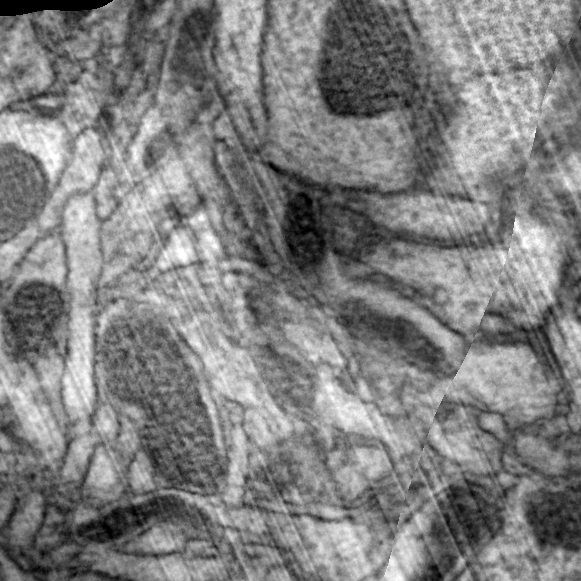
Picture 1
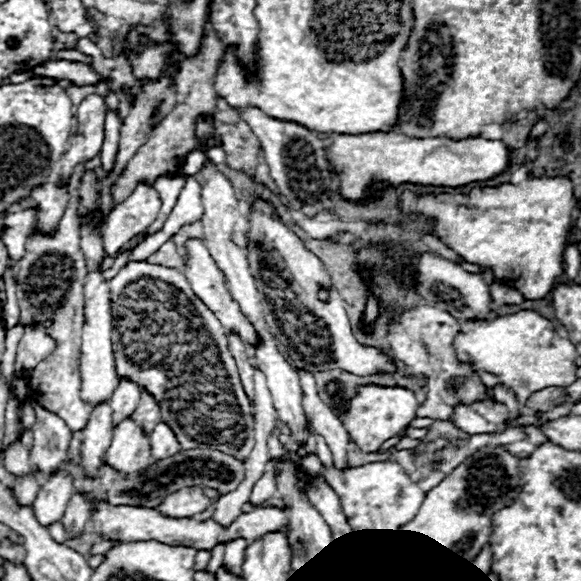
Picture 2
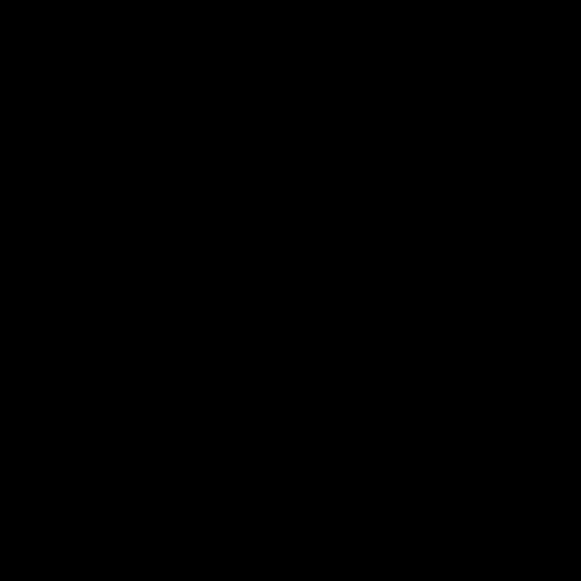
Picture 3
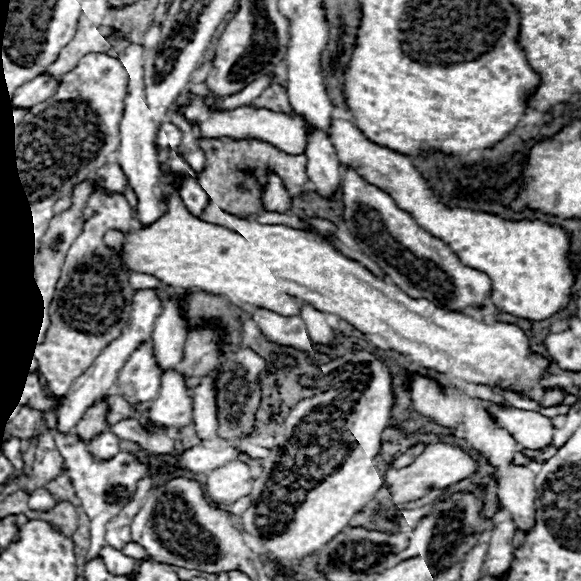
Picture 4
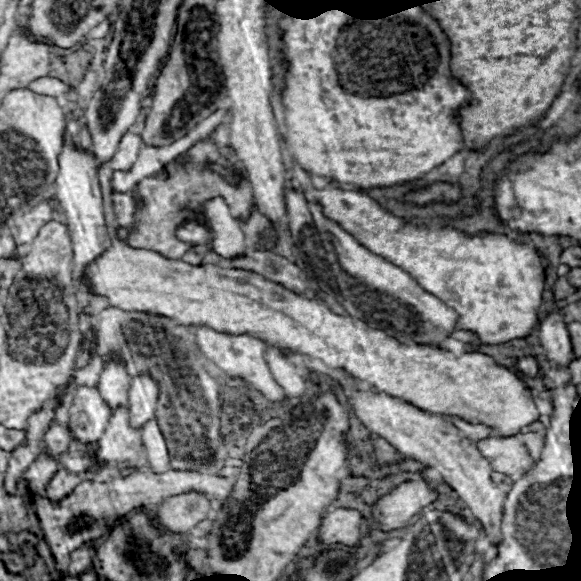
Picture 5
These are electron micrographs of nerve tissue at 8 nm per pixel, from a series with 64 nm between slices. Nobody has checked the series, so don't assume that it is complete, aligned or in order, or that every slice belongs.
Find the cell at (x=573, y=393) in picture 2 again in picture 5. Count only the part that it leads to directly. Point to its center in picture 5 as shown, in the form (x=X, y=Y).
(x=534, y=442)

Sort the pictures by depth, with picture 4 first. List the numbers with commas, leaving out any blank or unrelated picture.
4, 5, 1, 2

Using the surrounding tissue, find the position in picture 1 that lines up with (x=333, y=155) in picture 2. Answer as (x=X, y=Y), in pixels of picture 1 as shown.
(x=328, y=207)

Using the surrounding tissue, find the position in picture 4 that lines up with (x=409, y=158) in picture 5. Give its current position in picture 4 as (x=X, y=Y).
(x=463, y=130)

